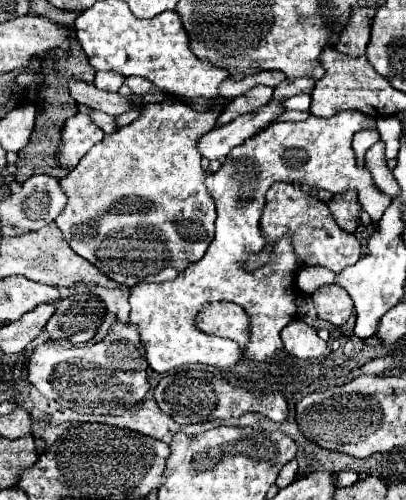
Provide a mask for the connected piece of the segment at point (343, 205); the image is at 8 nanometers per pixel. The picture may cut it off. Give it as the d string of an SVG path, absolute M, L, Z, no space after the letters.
M348 190L344 194L334 194L334 198L328 202L328 208L336 220L336 224L354 234L358 228L358 218L360 218L360 202L358 202L358 192L356 190Z

